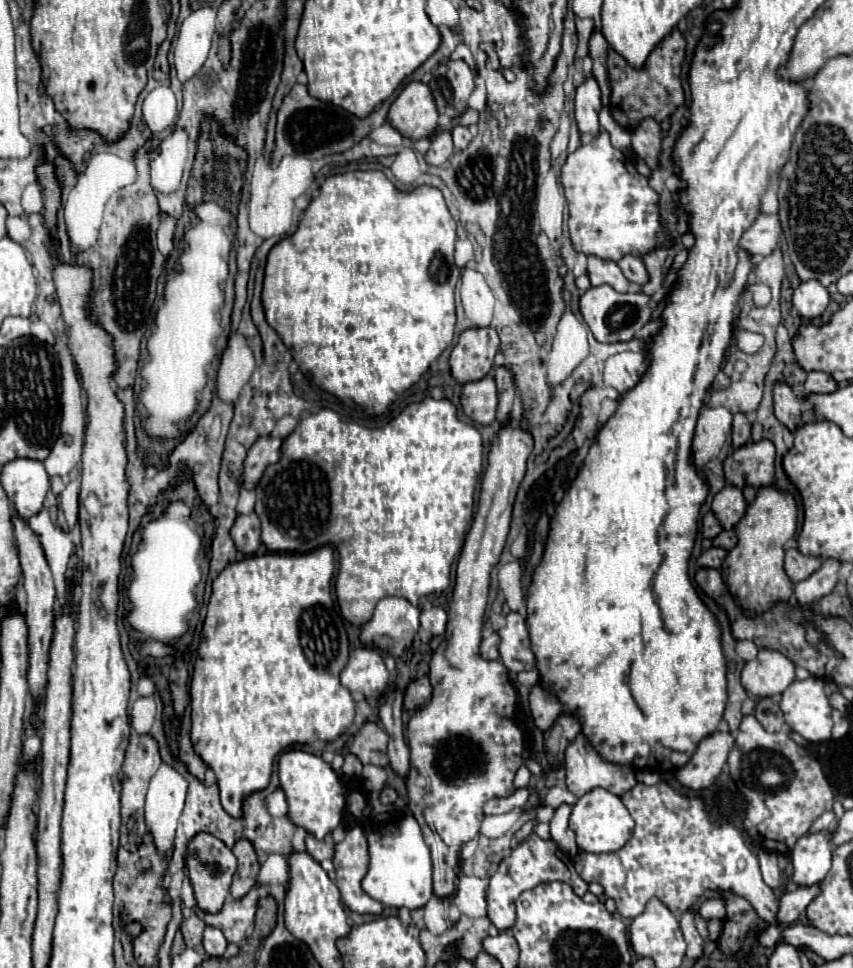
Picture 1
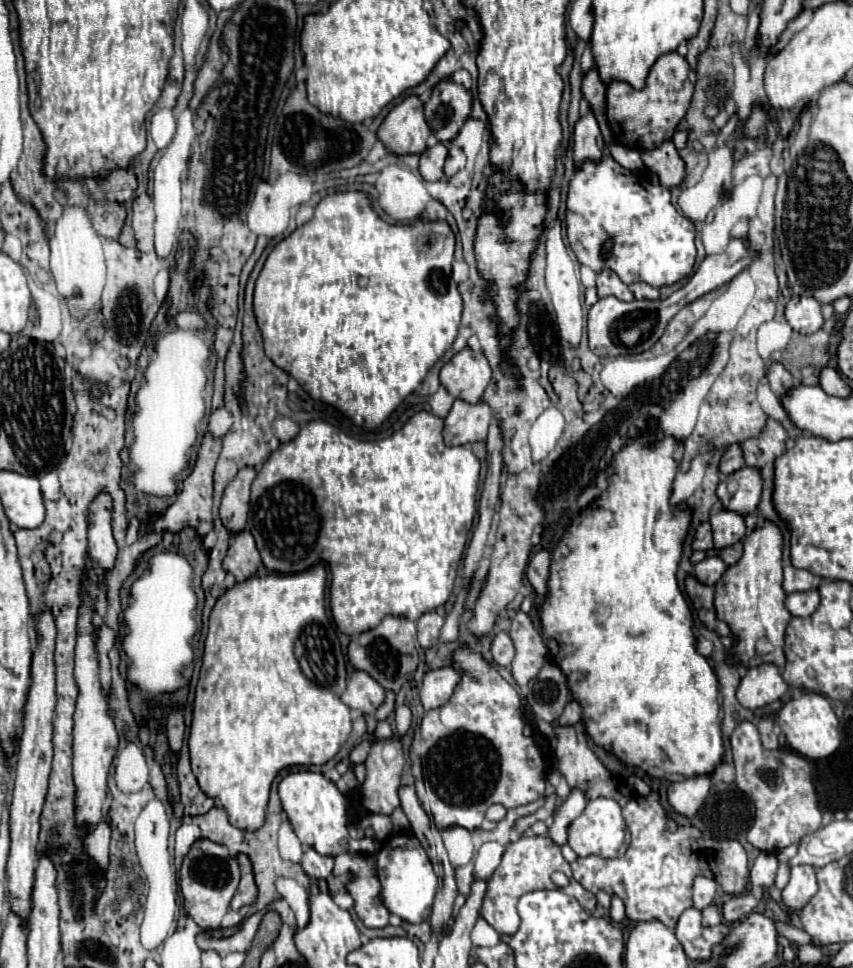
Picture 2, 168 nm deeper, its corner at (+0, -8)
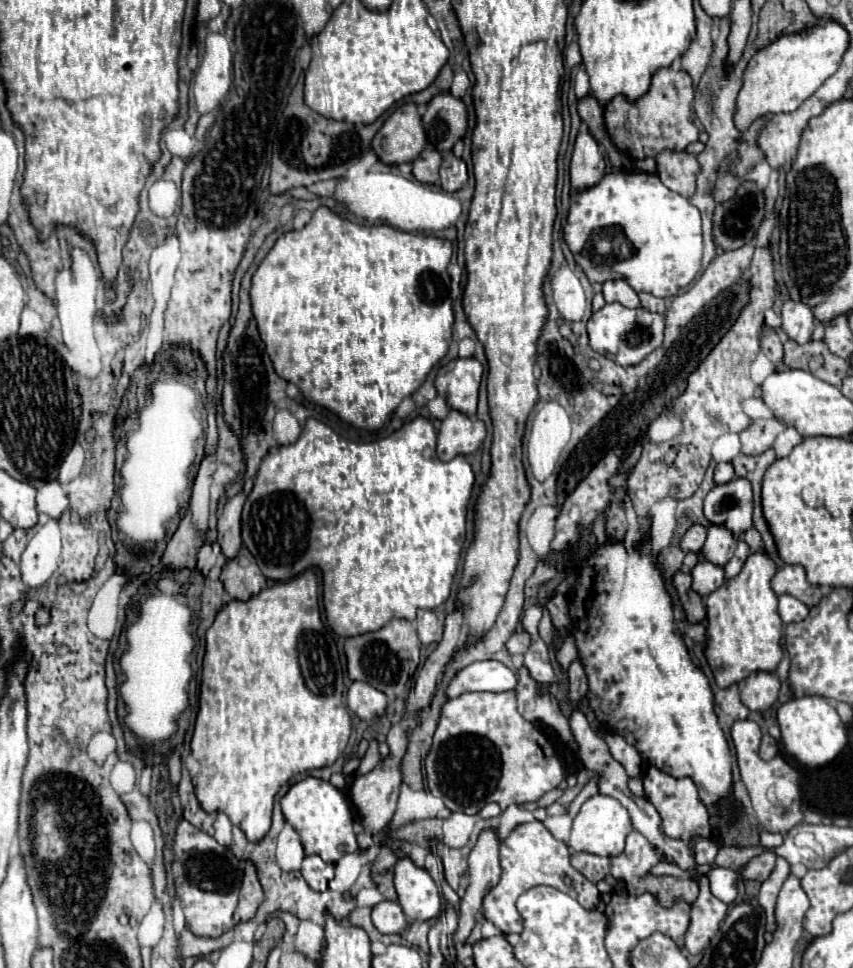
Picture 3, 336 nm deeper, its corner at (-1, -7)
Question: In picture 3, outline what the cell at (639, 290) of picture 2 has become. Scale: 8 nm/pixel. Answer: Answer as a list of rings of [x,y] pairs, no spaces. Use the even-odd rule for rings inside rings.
[[[639,294],[641,298],[641,306],[649,312],[657,312],[657,314],[663,314],[667,310],[665,306],[665,300],[663,298],[657,298],[657,296],[651,296],[651,294]]]

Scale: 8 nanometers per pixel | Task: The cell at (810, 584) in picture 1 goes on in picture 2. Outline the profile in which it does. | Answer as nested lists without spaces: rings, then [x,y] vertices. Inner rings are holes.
[[[816,589],[790,593],[786,599],[786,607],[792,613],[792,617],[810,617],[818,609],[818,605],[820,605],[820,593]]]

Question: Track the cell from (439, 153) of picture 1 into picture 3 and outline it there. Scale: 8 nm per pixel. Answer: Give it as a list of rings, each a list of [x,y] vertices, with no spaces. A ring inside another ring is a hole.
[[[427,146],[419,154],[419,158],[413,162],[413,176],[421,184],[437,184],[439,182],[439,166],[441,166],[441,154],[433,146]]]

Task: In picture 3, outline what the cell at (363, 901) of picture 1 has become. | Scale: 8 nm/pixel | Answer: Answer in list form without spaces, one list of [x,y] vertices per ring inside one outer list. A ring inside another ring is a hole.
[[[385,900],[373,906],[373,924],[381,934],[401,934],[407,928],[407,918],[397,902]]]

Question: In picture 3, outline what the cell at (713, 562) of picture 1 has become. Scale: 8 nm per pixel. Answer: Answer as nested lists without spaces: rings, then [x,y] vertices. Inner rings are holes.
[[[699,562],[693,572],[693,584],[691,588],[695,592],[699,592],[699,596],[707,598],[711,592],[715,592],[715,588],[721,588],[723,582],[725,582],[725,576],[723,576],[723,568],[711,564],[711,562]]]

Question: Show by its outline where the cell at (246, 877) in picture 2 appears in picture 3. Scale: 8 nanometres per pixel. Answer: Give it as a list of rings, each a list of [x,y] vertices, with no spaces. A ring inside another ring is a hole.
[[[247,862],[245,866],[245,876],[243,876],[243,886],[241,886],[241,894],[239,894],[239,906],[235,910],[235,920],[237,922],[247,922],[255,916],[257,908],[263,902],[263,888],[259,884],[255,866],[251,862]]]

